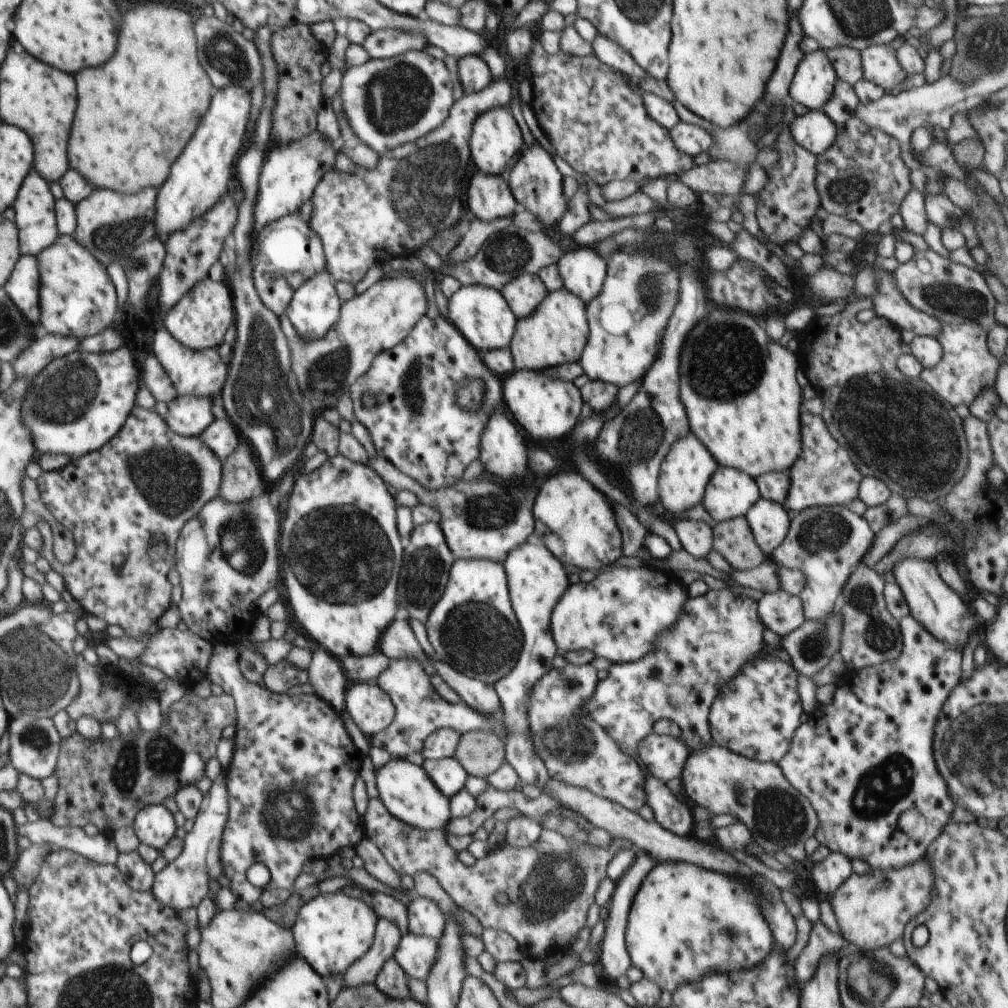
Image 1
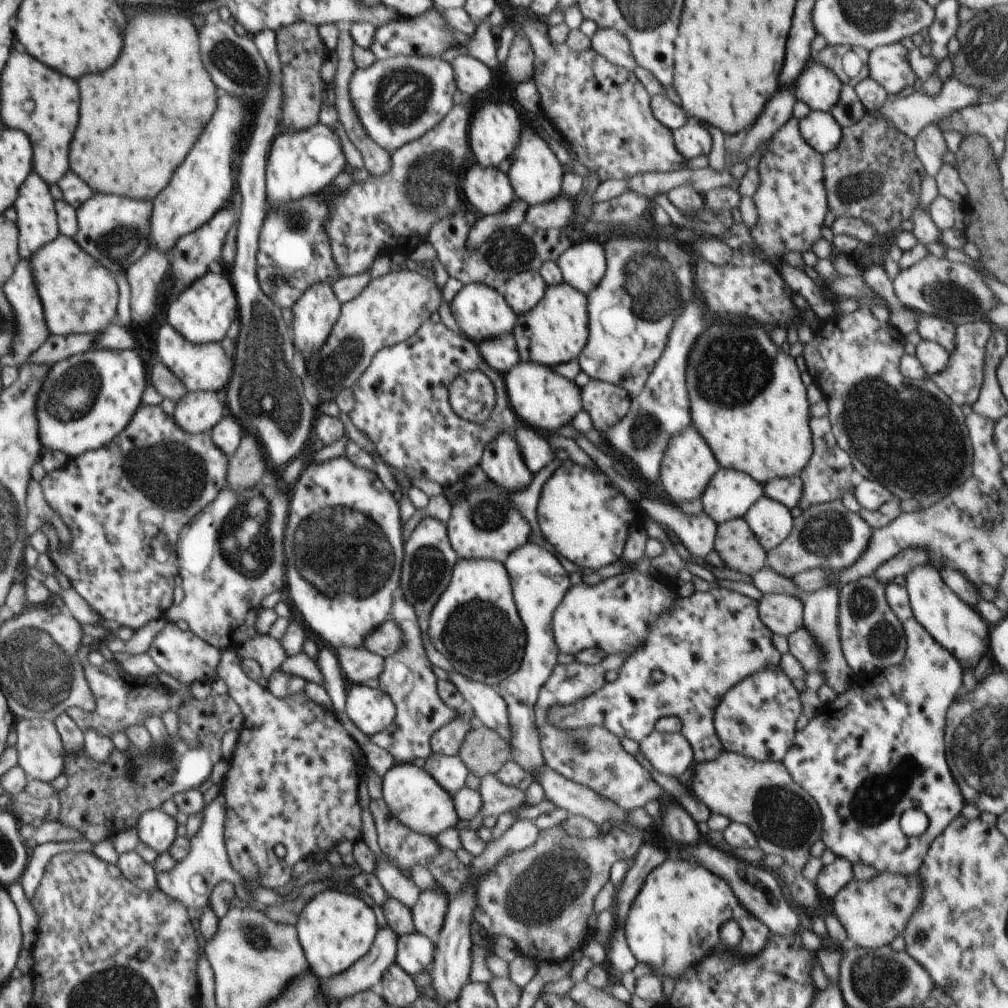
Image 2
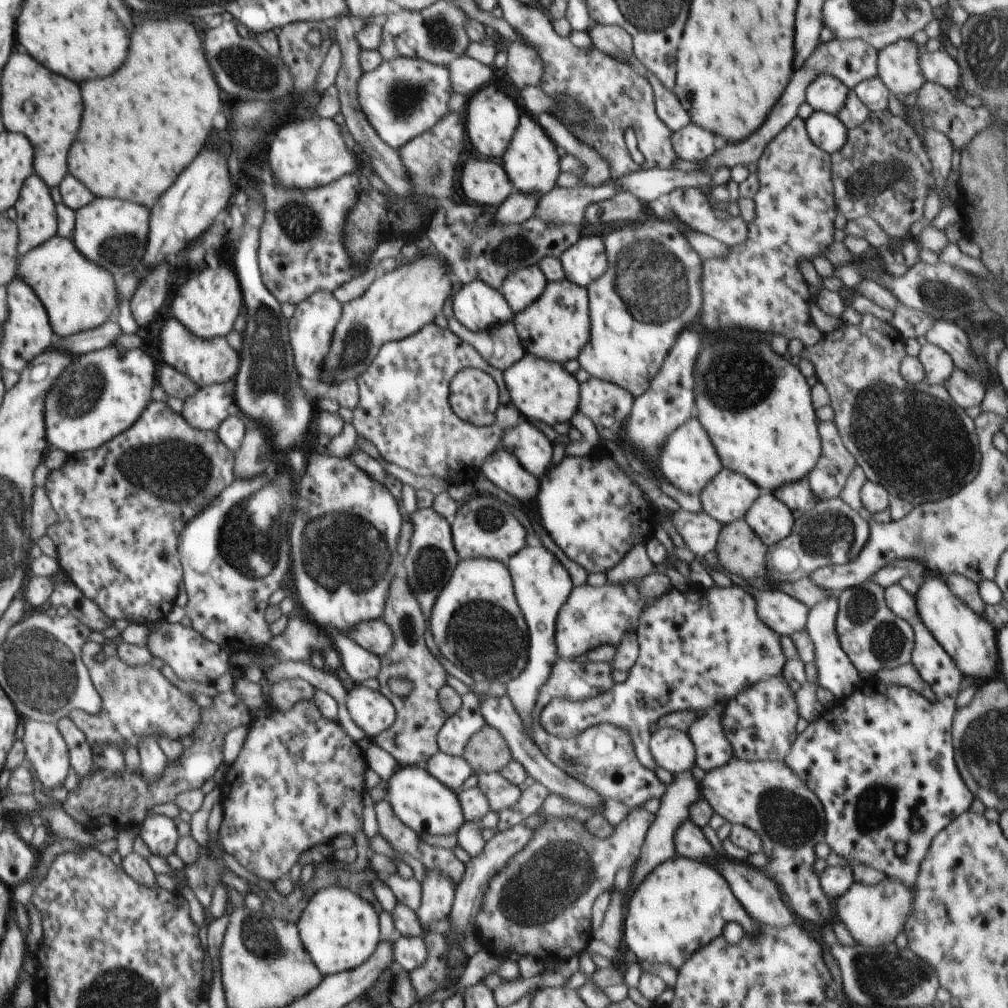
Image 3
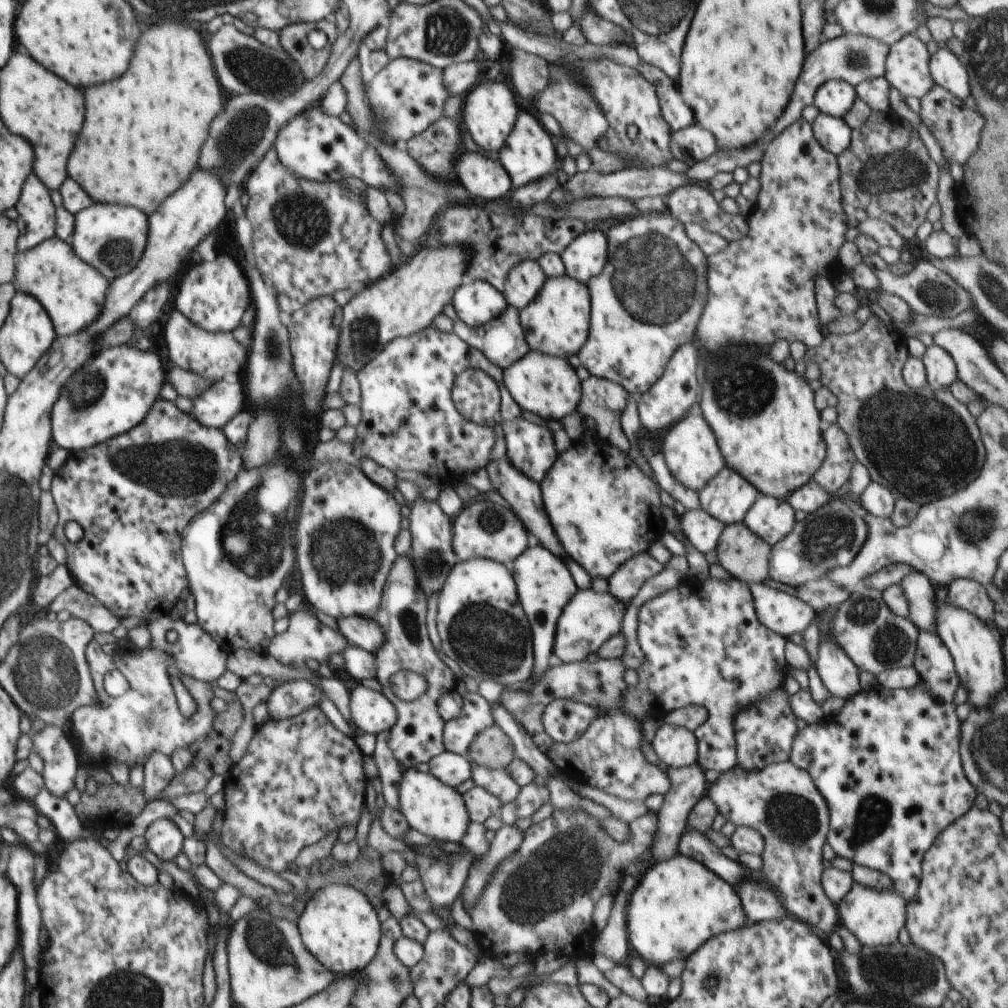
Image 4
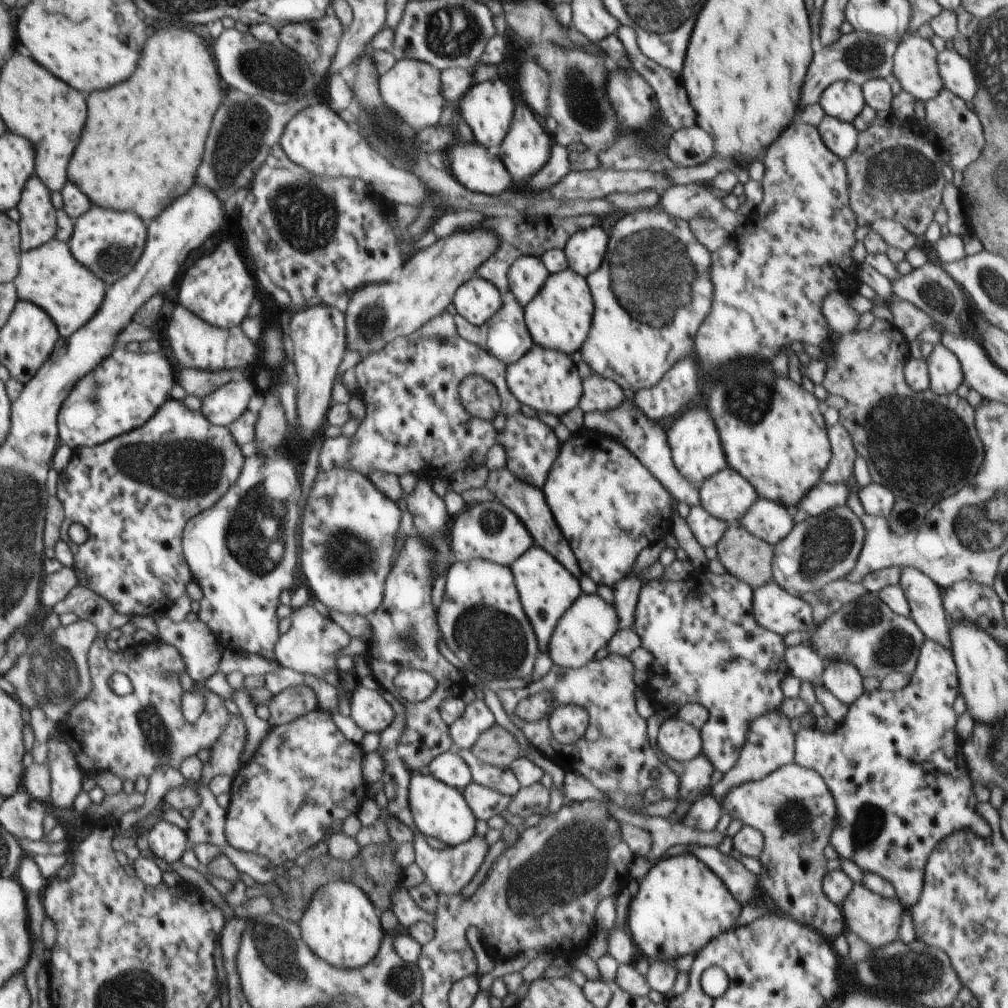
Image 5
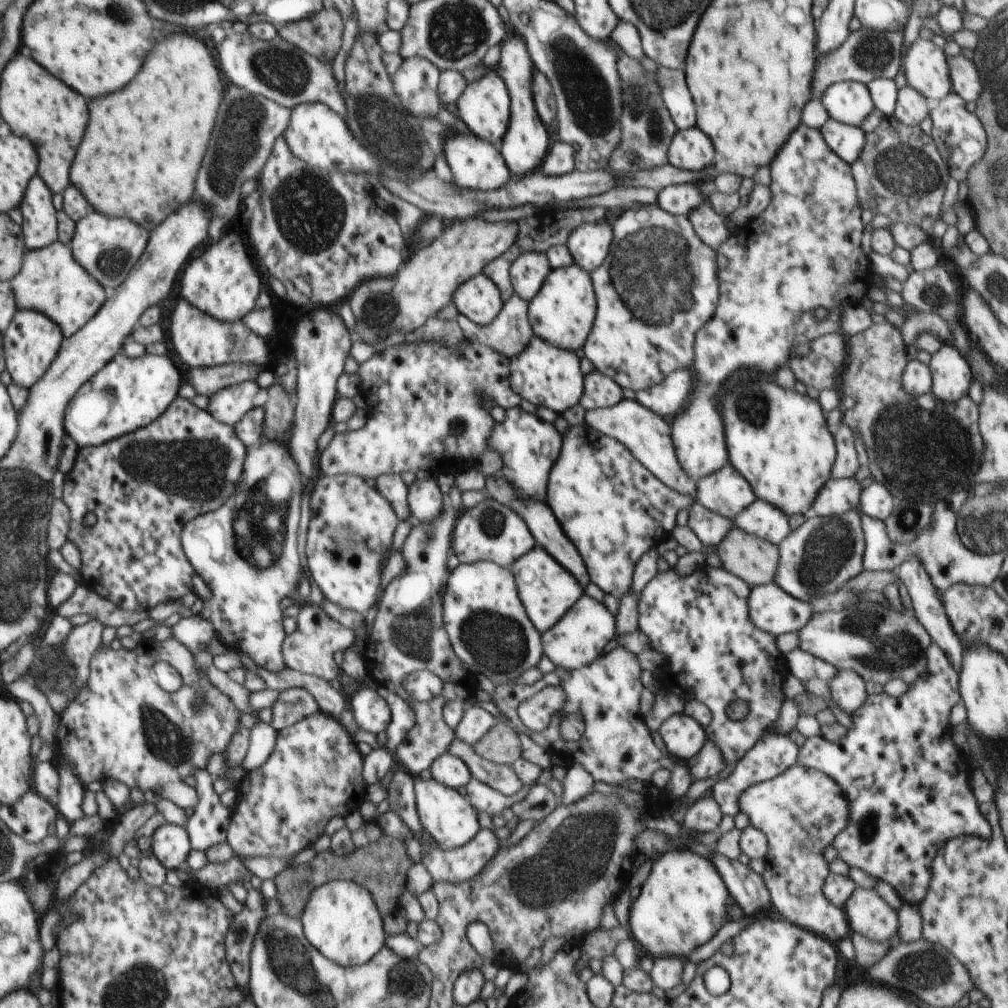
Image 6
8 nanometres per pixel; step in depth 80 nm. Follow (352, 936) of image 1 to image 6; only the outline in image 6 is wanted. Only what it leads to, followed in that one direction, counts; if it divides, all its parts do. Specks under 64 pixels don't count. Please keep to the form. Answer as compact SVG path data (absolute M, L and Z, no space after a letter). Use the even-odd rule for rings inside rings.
M335 879L316 888L300 915L306 940L326 959L342 967L360 966L380 952L386 941L382 919L370 892L345 879Z

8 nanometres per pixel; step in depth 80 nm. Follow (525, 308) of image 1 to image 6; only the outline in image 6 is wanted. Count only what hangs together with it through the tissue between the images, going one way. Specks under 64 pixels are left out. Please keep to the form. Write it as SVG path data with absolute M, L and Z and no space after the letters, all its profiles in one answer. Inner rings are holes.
M526 252L513 264L509 271L510 282L516 296L529 302L538 295L552 268L546 253Z

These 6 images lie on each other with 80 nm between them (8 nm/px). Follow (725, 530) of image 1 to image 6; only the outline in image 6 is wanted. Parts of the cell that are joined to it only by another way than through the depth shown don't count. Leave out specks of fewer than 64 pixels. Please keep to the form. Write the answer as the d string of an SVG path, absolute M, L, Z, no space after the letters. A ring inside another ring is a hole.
M735 525L716 546L722 567L751 588L770 584L778 567L778 545L747 534Z

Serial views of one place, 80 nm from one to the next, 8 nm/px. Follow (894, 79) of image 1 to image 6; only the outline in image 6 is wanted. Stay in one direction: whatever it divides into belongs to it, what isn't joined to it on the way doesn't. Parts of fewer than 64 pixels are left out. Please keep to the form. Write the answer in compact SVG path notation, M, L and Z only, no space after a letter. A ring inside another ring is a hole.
M916 38L900 58L908 86L935 103L952 91L945 52L930 40Z

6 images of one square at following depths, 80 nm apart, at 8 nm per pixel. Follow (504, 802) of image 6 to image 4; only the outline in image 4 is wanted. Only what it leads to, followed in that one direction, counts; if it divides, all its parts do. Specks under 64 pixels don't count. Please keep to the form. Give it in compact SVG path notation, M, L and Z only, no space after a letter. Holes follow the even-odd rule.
M475 785L461 795L471 821L482 824L491 816L501 815L502 802L484 788Z

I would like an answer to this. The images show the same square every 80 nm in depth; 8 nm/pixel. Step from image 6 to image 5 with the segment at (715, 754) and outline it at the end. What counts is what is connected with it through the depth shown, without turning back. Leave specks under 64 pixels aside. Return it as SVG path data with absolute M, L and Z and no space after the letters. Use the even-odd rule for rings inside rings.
M702 753L688 762L667 759L665 764L678 776L676 800L680 802L674 814L667 819L672 824L679 824L684 820L684 815L690 810L690 806L709 791L714 766Z

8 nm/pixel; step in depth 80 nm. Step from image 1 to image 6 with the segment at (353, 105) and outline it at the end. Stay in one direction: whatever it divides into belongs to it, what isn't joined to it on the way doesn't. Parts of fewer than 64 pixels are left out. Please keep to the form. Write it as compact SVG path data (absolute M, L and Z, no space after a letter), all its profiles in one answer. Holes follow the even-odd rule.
M414 56L403 59L398 70L390 76L394 94L414 118L436 118L444 106L439 98L440 74L430 60Z

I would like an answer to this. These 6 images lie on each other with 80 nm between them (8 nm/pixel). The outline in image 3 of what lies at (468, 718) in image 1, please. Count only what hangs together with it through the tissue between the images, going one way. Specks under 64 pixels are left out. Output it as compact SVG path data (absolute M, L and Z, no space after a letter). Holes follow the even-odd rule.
M401 571L391 581L381 619L390 628L394 643L386 655L379 657L381 673L377 679L381 686L381 694L390 700L397 711L397 717L392 726L378 734L373 742L388 752L398 766L415 766L418 762L427 762L430 757L440 752L436 746L436 736L449 717L440 706L439 692L446 683L448 672L426 646L426 638L424 638L427 630L426 620L416 596ZM392 678L410 680L412 692L408 696L394 694L388 685Z

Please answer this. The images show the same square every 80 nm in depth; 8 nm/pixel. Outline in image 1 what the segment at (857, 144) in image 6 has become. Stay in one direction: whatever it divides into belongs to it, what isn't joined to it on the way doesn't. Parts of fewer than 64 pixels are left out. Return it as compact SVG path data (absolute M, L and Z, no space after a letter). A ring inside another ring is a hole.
M810 110L803 116L796 116L788 128L794 140L817 157L836 140L837 126L824 110Z

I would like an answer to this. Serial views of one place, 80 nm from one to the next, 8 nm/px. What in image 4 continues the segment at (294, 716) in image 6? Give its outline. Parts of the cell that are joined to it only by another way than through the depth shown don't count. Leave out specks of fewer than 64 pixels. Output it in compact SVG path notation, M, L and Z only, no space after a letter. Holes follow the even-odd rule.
M295 679L272 689L267 701L269 719L285 720L317 706L323 692L305 679Z

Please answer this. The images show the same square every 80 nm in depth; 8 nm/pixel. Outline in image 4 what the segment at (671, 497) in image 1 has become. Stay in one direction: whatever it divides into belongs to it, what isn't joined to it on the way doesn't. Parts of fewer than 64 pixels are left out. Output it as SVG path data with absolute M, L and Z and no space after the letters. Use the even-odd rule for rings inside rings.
M686 416L673 427L664 436L664 444L661 448L664 462L680 484L684 484L688 490L700 492L714 476L718 475L718 472L726 467L724 456L718 448L714 432L703 416Z

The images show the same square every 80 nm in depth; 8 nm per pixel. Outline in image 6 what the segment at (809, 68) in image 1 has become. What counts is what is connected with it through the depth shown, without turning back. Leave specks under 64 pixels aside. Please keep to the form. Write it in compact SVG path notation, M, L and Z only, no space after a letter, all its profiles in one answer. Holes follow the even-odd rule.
M856 81L832 84L820 100L829 118L856 127L860 127L866 116L875 110L867 86Z

